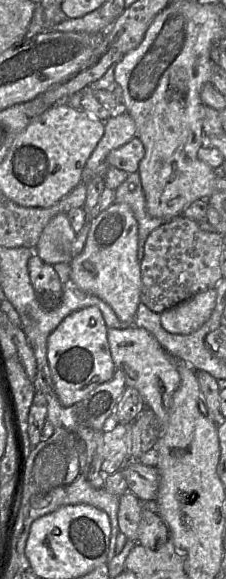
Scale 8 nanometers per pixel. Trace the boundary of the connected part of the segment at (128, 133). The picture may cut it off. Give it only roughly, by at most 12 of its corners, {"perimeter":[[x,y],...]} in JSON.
{"perimeter":[[127,113],[105,121],[105,132],[86,162],[89,184],[108,154],[136,137]]}

